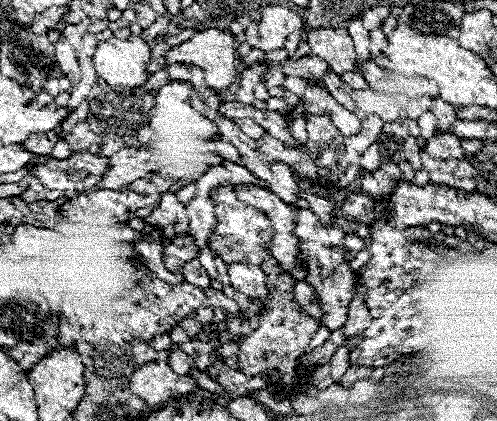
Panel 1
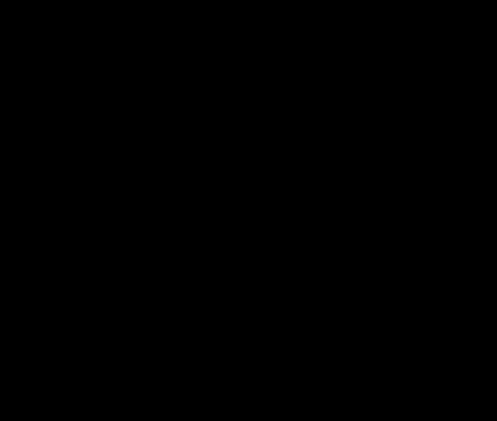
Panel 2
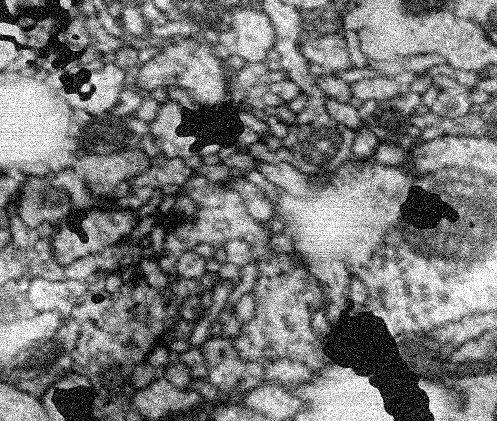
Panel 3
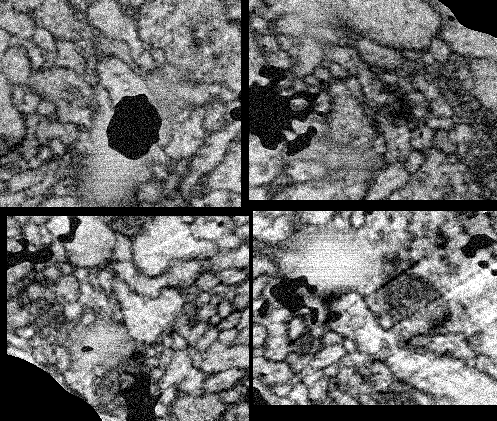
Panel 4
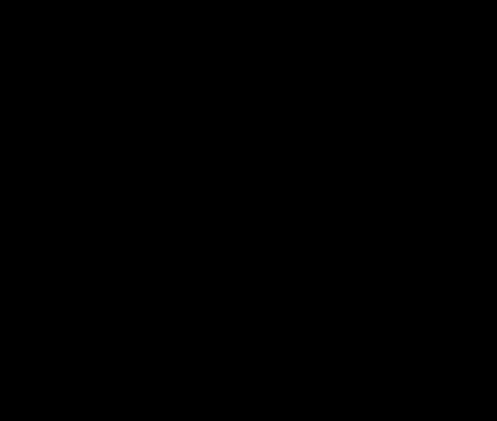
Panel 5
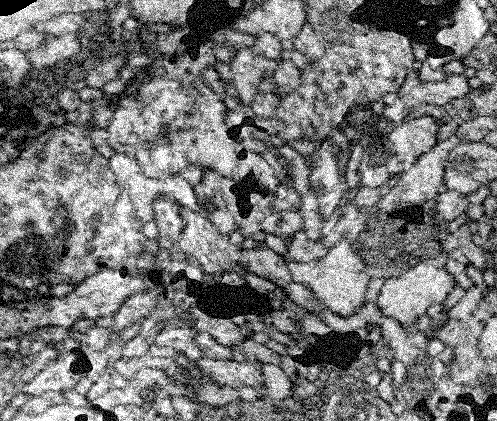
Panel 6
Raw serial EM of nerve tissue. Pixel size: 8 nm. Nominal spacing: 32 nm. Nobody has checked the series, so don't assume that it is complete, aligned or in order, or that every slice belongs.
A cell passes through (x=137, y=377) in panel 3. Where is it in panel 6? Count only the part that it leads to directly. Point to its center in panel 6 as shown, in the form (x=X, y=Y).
(x=308, y=42)

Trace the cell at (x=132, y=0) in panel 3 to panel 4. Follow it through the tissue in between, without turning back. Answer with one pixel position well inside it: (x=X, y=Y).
(x=61, y=357)

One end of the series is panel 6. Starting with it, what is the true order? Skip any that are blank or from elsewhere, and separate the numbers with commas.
6, 4, 1, 3

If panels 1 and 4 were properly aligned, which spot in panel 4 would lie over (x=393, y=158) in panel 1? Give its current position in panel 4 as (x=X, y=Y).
(x=316, y=340)

